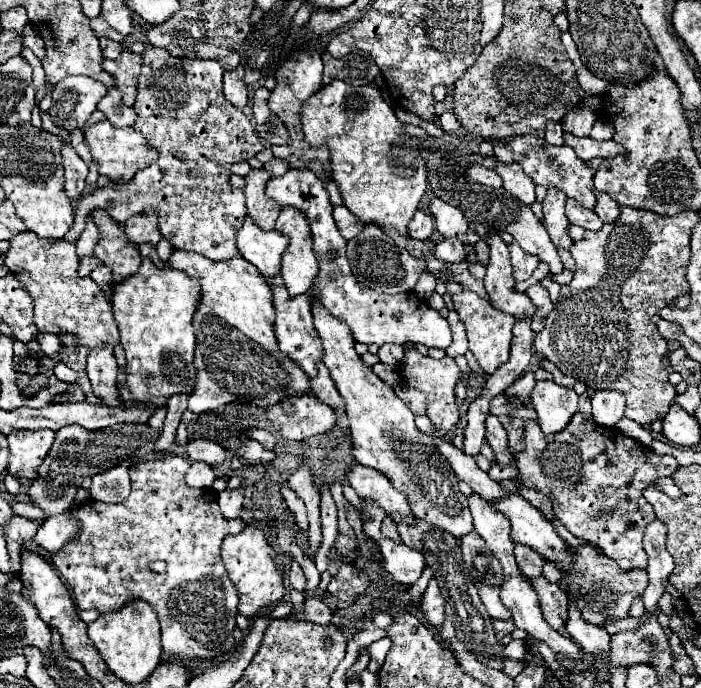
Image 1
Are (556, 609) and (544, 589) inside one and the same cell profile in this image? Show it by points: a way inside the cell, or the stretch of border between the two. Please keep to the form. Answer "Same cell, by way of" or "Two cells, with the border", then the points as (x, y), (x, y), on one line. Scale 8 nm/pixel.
Same cell, by way of (549, 599)

